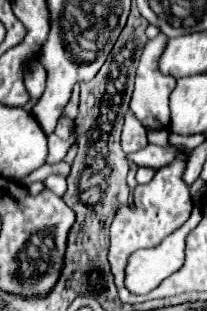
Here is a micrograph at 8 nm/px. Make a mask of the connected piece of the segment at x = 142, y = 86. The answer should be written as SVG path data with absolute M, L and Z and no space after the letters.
M162 33L156 39L150 39L144 45L140 65L136 69L136 87L134 87L134 95L130 101L130 109L134 111L134 115L140 119L140 123L146 129L166 129L170 125L170 105L168 103L170 103L170 93L176 87L176 79L162 75L162 71L158 67L158 61L166 49L166 43L168 43L168 37Z

